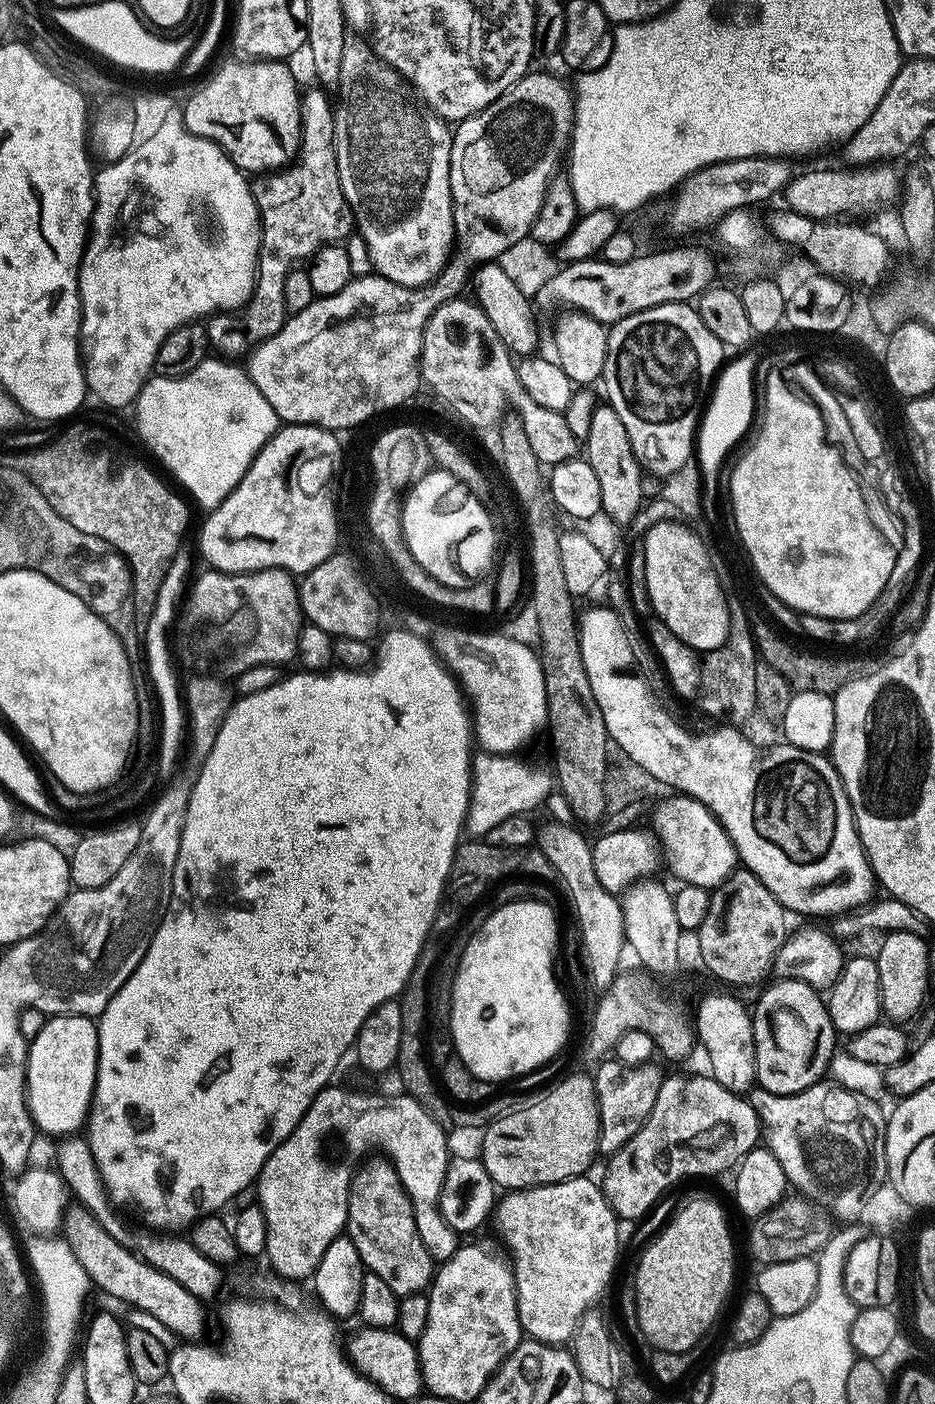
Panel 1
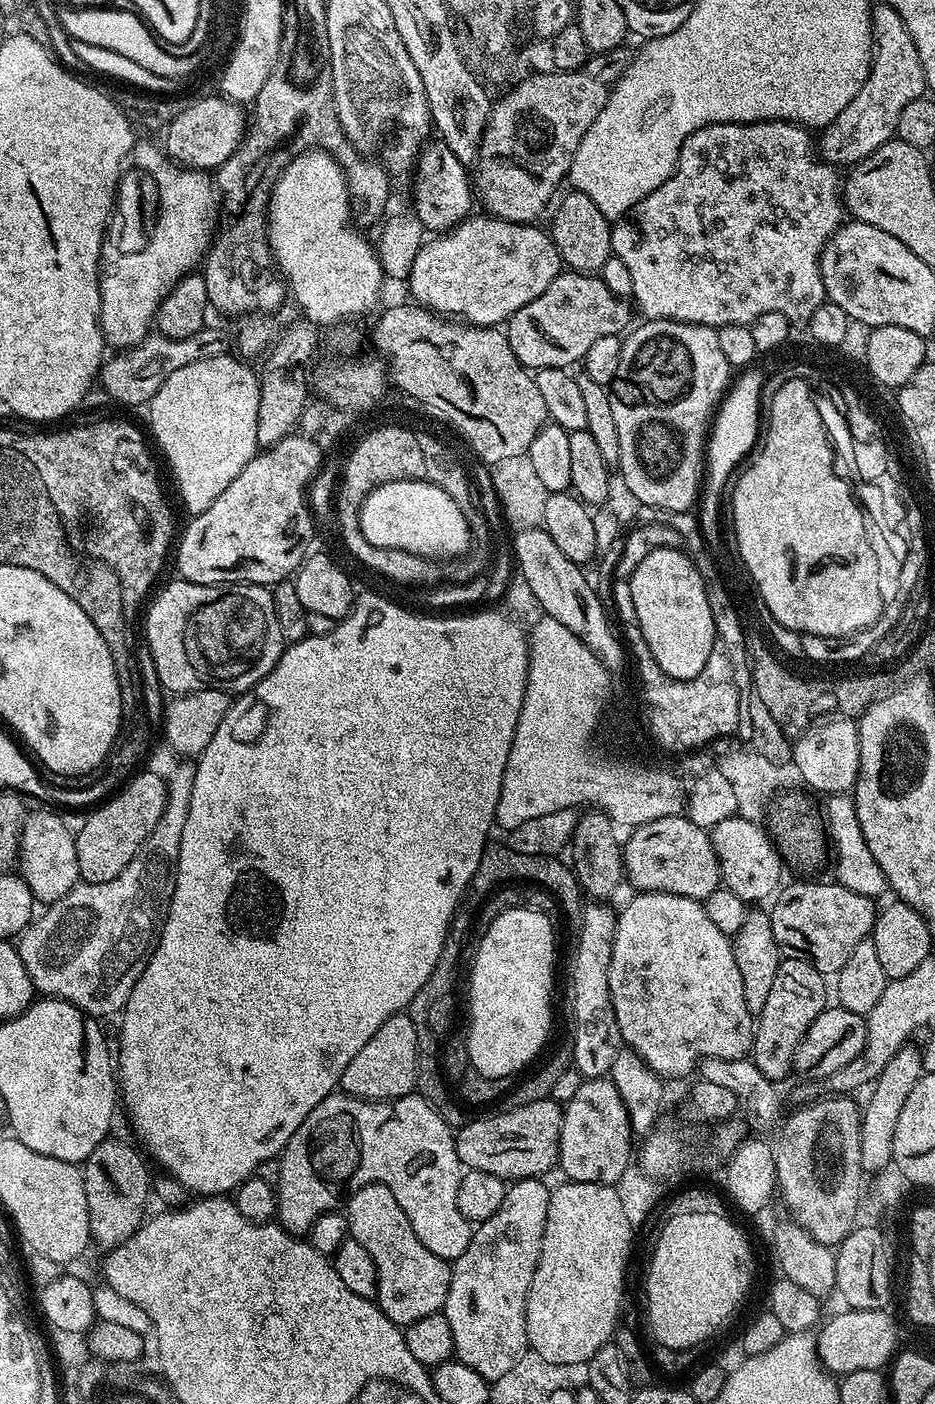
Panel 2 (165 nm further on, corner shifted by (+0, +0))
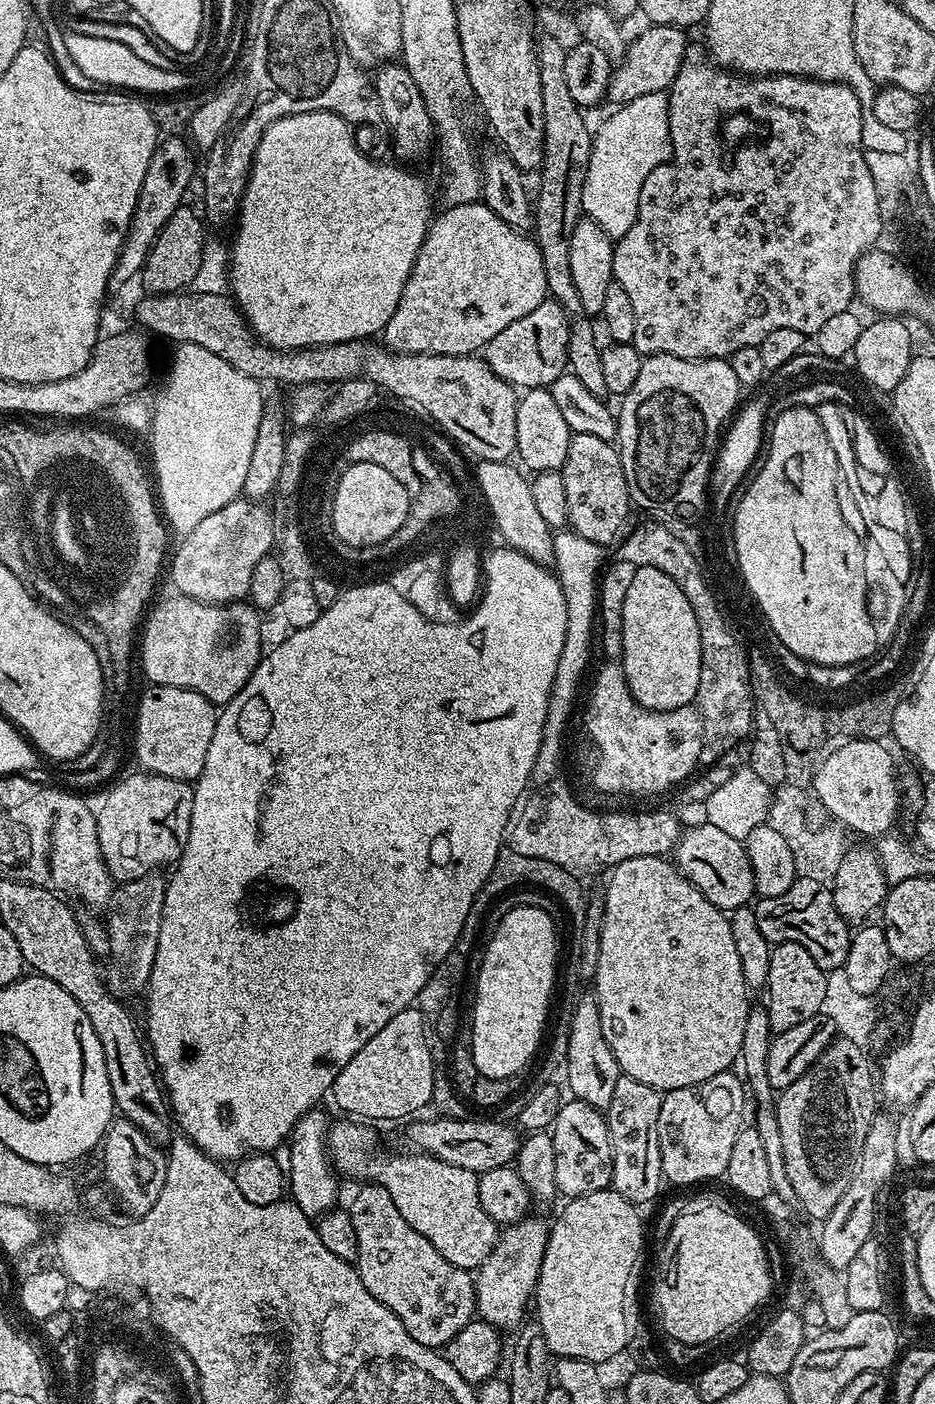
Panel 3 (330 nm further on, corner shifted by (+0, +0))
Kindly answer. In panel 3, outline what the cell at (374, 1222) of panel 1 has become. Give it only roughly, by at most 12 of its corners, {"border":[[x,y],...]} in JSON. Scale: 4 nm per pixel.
{"border":[[368,1182],[350,1211],[362,1286],[414,1342],[477,1315],[473,1273]]}

